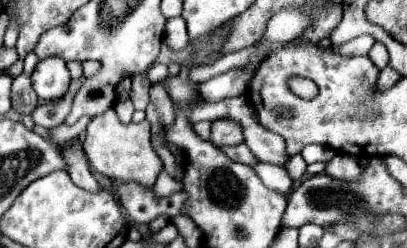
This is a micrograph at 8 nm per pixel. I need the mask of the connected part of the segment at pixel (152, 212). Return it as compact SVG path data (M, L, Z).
M113 183L113 187L119 195L123 209L135 225L147 225L159 215L167 215L169 219L173 219L175 215L183 213L183 203L187 199L185 191L177 191L169 197L155 199L153 191L135 187L135 183Z

